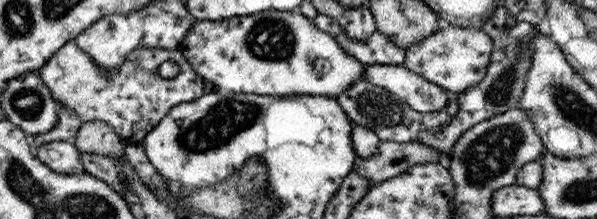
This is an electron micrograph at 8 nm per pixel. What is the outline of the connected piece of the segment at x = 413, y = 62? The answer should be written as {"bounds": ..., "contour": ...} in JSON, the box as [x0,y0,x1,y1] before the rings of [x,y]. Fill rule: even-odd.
{"bounds":[403,23,492,96],"contour":[[[442,23],[441,27],[411,46],[405,46],[403,52],[403,66],[410,72],[436,84],[458,96],[461,92],[475,86],[485,75],[489,56],[492,49],[491,39],[481,30],[463,29]]]}

